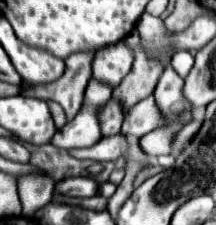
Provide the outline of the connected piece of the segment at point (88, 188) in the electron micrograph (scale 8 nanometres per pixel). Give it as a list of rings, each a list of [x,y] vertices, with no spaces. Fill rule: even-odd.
[[[66,178],[64,182],[56,184],[56,192],[76,198],[92,198],[100,194],[100,184],[92,178]]]

